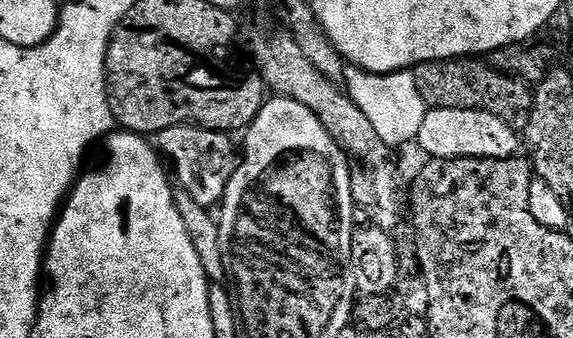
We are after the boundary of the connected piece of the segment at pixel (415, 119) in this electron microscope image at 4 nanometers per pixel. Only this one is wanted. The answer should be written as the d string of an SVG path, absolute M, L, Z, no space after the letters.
M344 64L343 81L345 92L353 99L353 103L363 112L365 119L373 123L377 135L385 144L398 147L407 145L418 138L421 123L425 123L427 104L417 91L414 72L400 71L397 73L366 73L356 65Z

